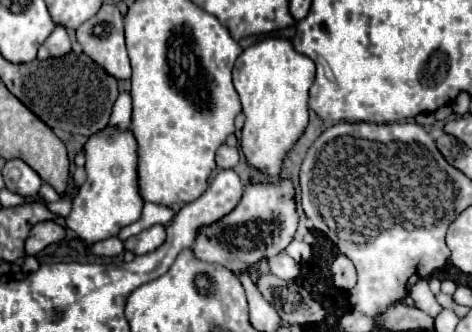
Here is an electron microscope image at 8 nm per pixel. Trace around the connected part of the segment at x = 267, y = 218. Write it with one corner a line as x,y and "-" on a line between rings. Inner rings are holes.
284,180
282,184
248,184
240,204
228,216
224,216
224,220
200,230
192,250
198,258
222,264
232,272
246,270
260,258
270,258
282,252
290,244
298,226
298,214
292,198
294,188
288,180

